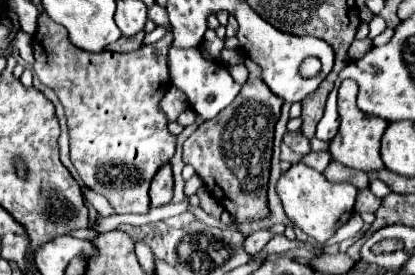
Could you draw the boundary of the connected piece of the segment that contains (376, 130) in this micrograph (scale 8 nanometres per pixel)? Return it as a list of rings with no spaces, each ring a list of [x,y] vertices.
[[[344,80],[340,84],[338,90],[338,112],[340,115],[340,130],[336,134],[336,138],[330,142],[330,154],[336,162],[344,164],[344,166],[350,166],[350,168],[356,168],[356,170],[362,170],[366,174],[374,174],[374,172],[380,172],[384,170],[384,162],[380,158],[380,140],[382,140],[382,134],[384,130],[388,128],[388,122],[378,118],[378,116],[370,116],[370,114],[364,114],[362,110],[358,110],[356,106],[356,94],[358,94],[358,86],[354,80]]]

